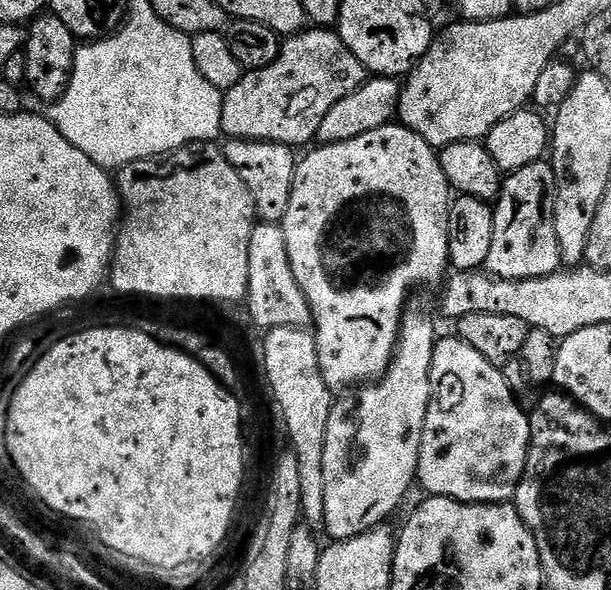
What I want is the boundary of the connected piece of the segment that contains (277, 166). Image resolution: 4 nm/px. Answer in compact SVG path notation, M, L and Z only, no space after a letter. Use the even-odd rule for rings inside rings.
M231 139L223 142L224 157L242 175L242 183L250 191L254 199L256 216L264 223L283 222L286 211L290 207L290 195L292 184L296 174L298 157L293 146L282 143L270 143L269 141L233 141Z

